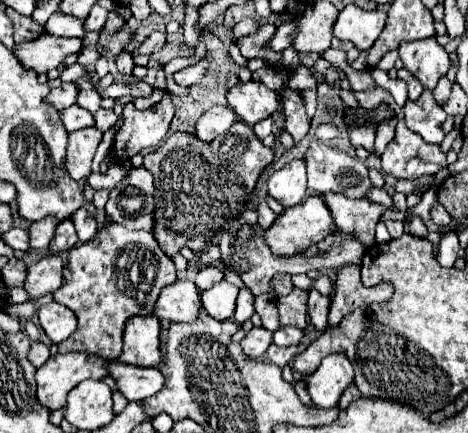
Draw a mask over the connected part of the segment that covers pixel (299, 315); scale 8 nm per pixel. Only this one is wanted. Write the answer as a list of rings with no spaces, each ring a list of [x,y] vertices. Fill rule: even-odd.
[[[294,288],[288,296],[278,298],[278,312],[280,312],[280,326],[296,326],[300,330],[308,328],[308,292]]]

